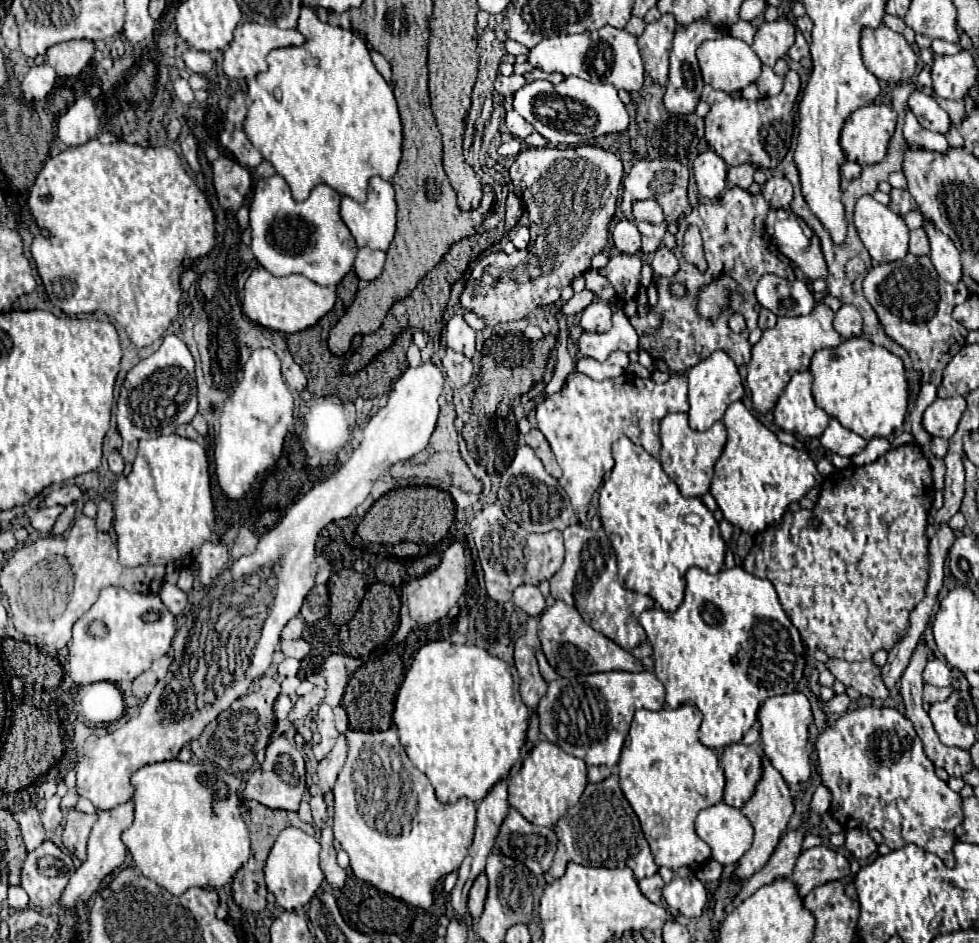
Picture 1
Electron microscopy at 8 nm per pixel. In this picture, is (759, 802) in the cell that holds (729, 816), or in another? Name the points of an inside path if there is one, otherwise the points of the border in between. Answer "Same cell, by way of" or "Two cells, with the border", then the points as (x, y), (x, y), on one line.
Two cells, with the border (734, 867), (746, 854), (746, 851), (750, 849), (754, 836), (754, 826), (742, 813), (741, 809)

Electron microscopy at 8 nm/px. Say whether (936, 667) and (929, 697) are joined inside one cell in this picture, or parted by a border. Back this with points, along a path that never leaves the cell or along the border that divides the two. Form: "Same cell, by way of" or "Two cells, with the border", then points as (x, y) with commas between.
Two cells, with the border (925, 684), (941, 688), (952, 686)

